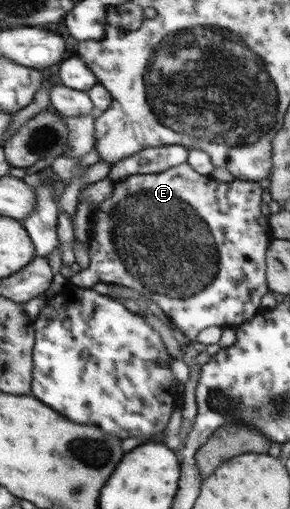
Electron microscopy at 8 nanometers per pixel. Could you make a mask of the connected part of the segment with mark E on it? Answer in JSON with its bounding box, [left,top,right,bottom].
[70,163,269,351]

